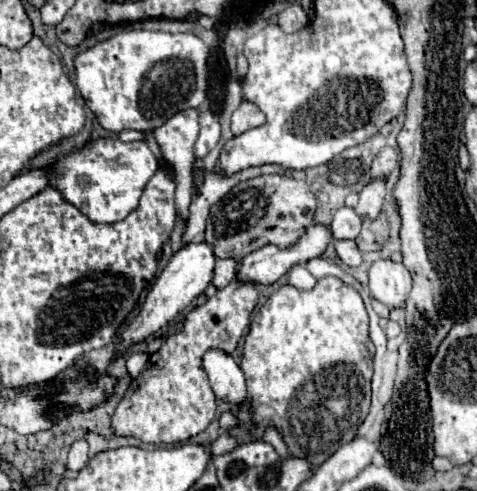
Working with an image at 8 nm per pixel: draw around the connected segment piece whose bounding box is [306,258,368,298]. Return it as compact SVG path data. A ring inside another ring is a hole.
M314 258L314 260L310 260L310 262L306 264L306 268L312 272L312 276L314 276L314 278L322 278L322 276L326 276L326 274L338 276L338 278L342 278L342 280L346 280L346 282L354 284L356 288L360 288L360 292L362 292L362 296L364 296L364 298L368 296L368 294L366 294L366 290L362 290L360 282L358 282L358 280L356 280L348 270L340 268L340 266L338 266L338 264L334 264L334 262L326 262L324 258Z

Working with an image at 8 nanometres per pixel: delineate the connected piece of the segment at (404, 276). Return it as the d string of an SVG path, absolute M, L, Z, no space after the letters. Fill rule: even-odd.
M378 260L370 268L370 294L386 308L402 308L412 290L412 276L404 264L392 260Z

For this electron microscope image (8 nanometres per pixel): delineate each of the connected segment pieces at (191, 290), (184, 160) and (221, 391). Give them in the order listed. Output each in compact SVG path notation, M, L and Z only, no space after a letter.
M206 240L202 242L190 242L186 246L182 246L164 266L164 270L160 272L156 284L152 286L152 290L146 296L146 302L142 306L142 312L138 314L138 318L126 328L122 330L122 342L120 342L120 352L126 350L130 344L144 340L146 336L154 334L156 330L160 330L162 326L166 326L178 312L182 312L194 298L198 298L200 294L204 294L206 286L212 282L214 278L214 266L216 266L216 254L214 254L214 244L208 244Z
M184 110L154 130L164 160L176 172L176 210L182 218L188 214L192 198L192 164L194 142L198 136L198 110Z
M210 350L204 354L204 370L210 378L214 394L224 400L240 406L246 400L246 382L240 366L230 354L220 350Z

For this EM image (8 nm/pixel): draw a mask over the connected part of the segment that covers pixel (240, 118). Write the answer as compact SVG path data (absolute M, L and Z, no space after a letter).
M242 102L238 106L238 110L232 114L232 132L234 132L234 136L238 136L238 134L244 134L250 128L262 126L264 122L266 122L266 118L258 110L258 106L254 106L250 102Z

